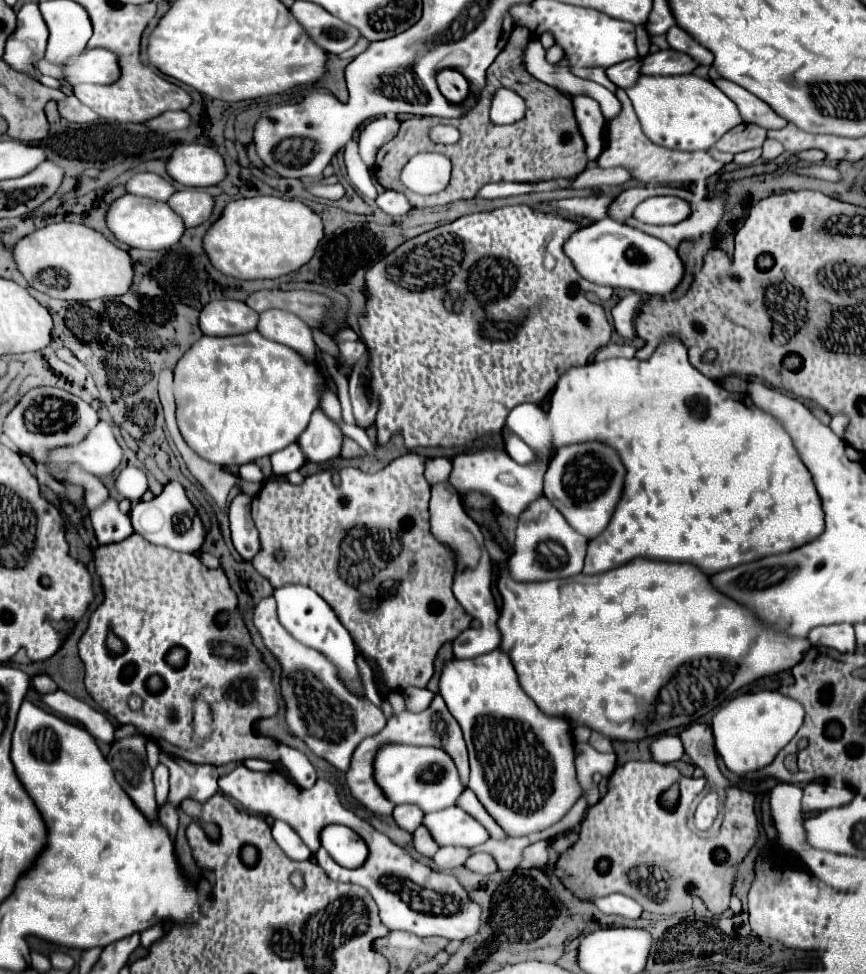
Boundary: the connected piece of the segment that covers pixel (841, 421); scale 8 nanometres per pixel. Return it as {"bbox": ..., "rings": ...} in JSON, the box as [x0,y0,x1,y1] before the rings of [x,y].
{"bbox":[830,414,847,438],"rings":[[[837,414],[831,417],[830,428],[839,437],[843,438],[847,427],[847,417],[843,414]]]}

